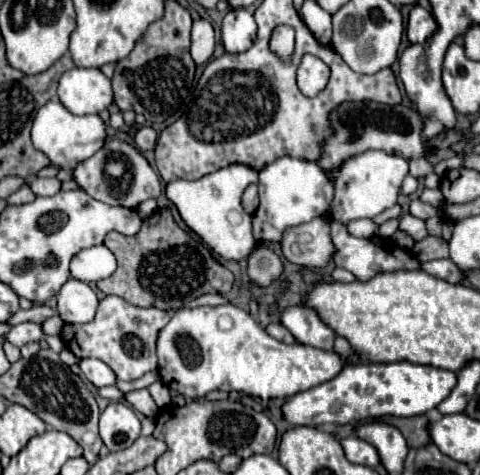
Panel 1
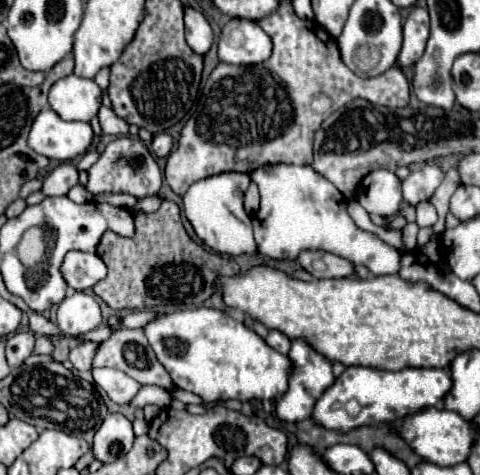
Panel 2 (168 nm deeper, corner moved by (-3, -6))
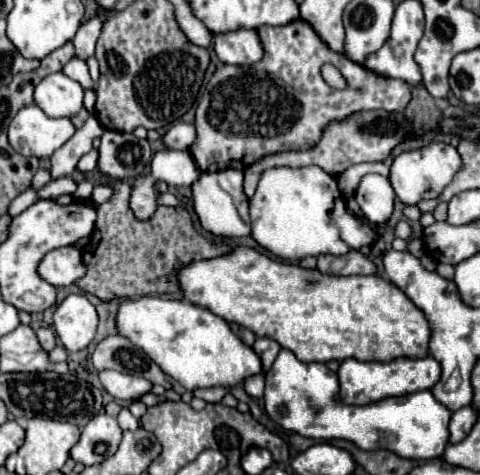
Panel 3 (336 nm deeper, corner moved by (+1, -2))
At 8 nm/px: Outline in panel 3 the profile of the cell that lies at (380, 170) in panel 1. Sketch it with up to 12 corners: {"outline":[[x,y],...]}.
{"outline":[[366,174],[356,188],[364,218],[378,226],[394,210],[394,190],[380,174]]}

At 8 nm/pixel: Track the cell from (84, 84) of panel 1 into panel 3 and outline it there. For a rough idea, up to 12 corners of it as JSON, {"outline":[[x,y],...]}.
{"outline":[[62,72],[34,88],[36,106],[50,118],[82,110],[82,86]]}

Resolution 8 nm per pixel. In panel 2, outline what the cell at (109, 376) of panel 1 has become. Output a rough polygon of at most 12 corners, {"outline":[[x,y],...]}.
{"outline":[[92,368],[94,382],[116,404],[128,404],[142,388],[114,368]]}

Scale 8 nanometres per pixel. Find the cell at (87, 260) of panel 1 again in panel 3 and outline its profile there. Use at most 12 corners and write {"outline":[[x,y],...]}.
{"outline":[[50,250],[38,276],[56,288],[74,284],[86,266],[80,250]]}

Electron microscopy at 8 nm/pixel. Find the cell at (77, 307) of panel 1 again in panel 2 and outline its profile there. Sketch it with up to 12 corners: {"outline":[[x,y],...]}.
{"outline":[[74,292],[58,304],[58,328],[68,336],[94,330],[100,306]]}

